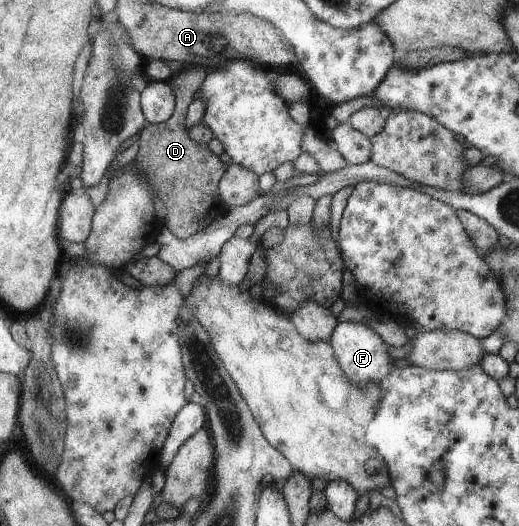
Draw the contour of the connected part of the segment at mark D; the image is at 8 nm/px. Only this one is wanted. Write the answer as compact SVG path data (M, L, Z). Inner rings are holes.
M203 67L185 68L170 79L175 91L176 106L173 115L164 122L145 127L139 133L139 152L136 161L141 165L143 173L159 191L164 225L178 239L186 239L207 229L207 226L228 209L219 197L217 184L227 171L229 162L224 156L213 153L207 145L196 140L194 133L185 128L185 119L195 92L199 91L205 79Z

